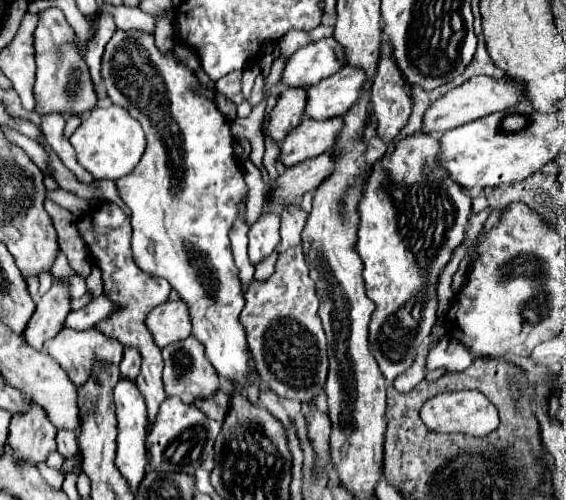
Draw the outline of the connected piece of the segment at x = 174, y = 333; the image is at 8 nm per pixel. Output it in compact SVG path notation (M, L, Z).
M168 300L162 306L156 306L146 316L146 326L158 348L164 348L170 342L188 338L190 330L192 330L190 314L182 300L178 300L178 302Z

